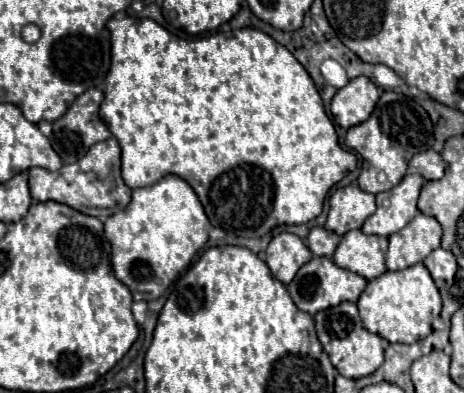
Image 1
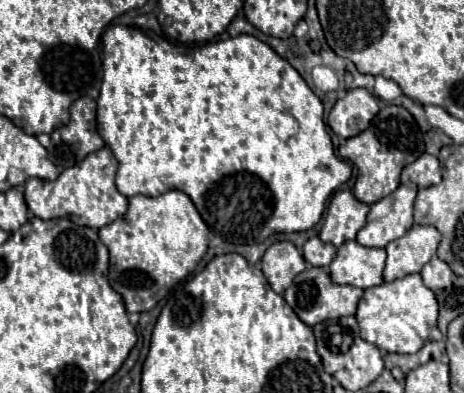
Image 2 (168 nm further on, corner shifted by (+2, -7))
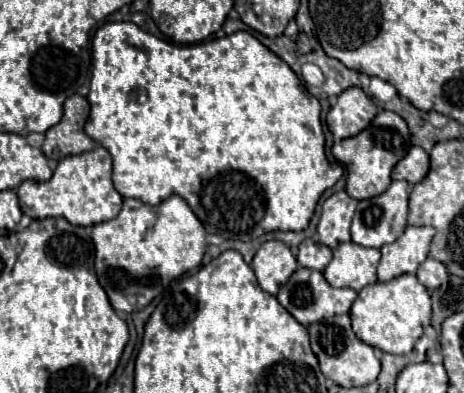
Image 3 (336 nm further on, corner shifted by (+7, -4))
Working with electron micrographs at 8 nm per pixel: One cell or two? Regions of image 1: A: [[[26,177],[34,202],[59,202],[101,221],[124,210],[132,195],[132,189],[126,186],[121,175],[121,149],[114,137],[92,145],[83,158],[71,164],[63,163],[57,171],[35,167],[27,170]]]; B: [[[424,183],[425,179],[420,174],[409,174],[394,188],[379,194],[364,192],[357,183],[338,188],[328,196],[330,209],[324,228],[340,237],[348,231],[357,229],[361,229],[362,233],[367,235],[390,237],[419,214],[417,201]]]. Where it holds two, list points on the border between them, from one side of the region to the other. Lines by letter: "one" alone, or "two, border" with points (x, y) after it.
A: one
B: two, border (375, 194), (375, 209), (363, 222), (361, 229)

